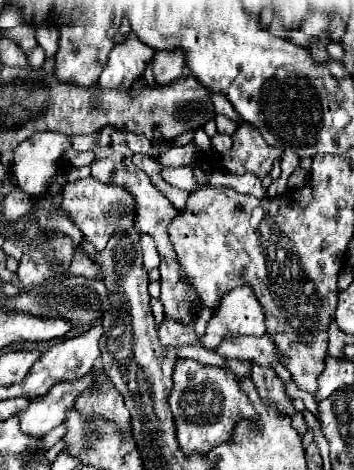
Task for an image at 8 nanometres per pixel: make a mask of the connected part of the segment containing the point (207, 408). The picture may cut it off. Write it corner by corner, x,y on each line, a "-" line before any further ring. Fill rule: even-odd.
179,360
175,364
173,382
175,386
169,396
169,406
175,418
177,440
185,454
207,454
209,448
231,440
233,424
237,424
237,420
257,416
257,412
253,412
253,406
249,404
249,398
241,394
237,376
229,370
223,370
219,366
201,366
201,362
193,364
193,360

